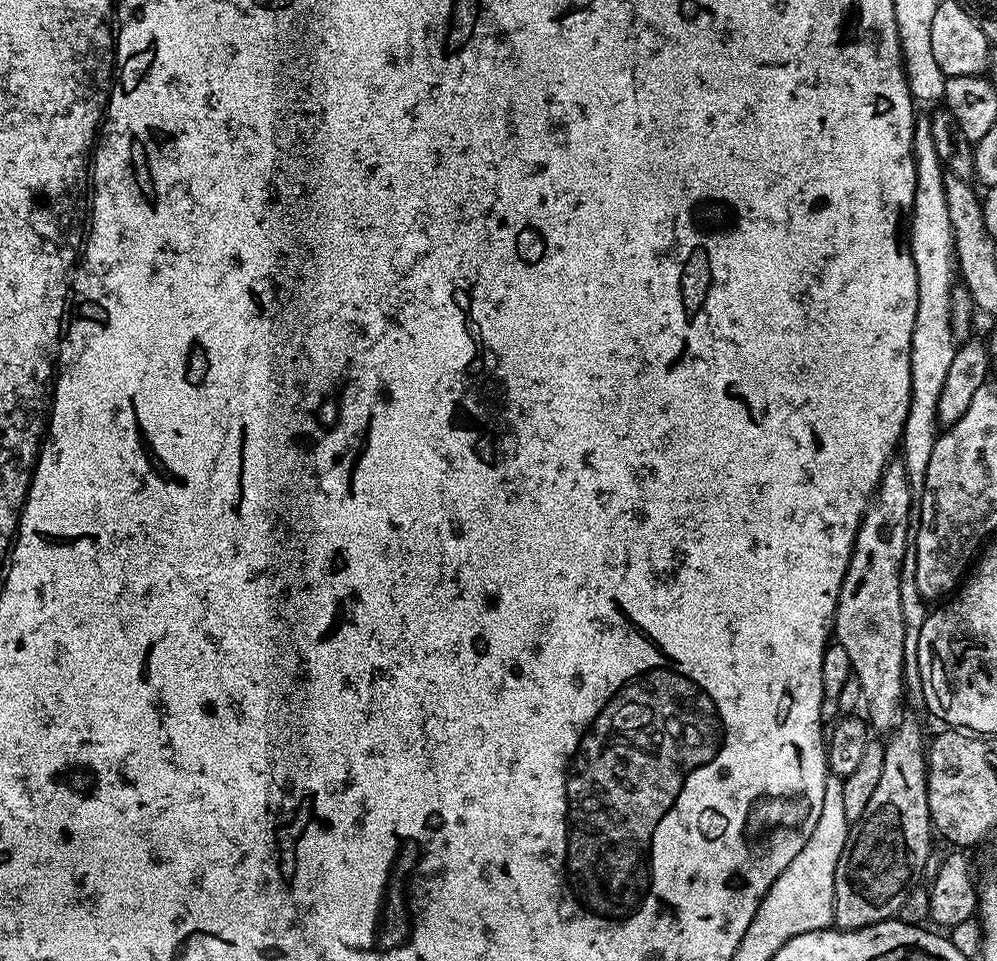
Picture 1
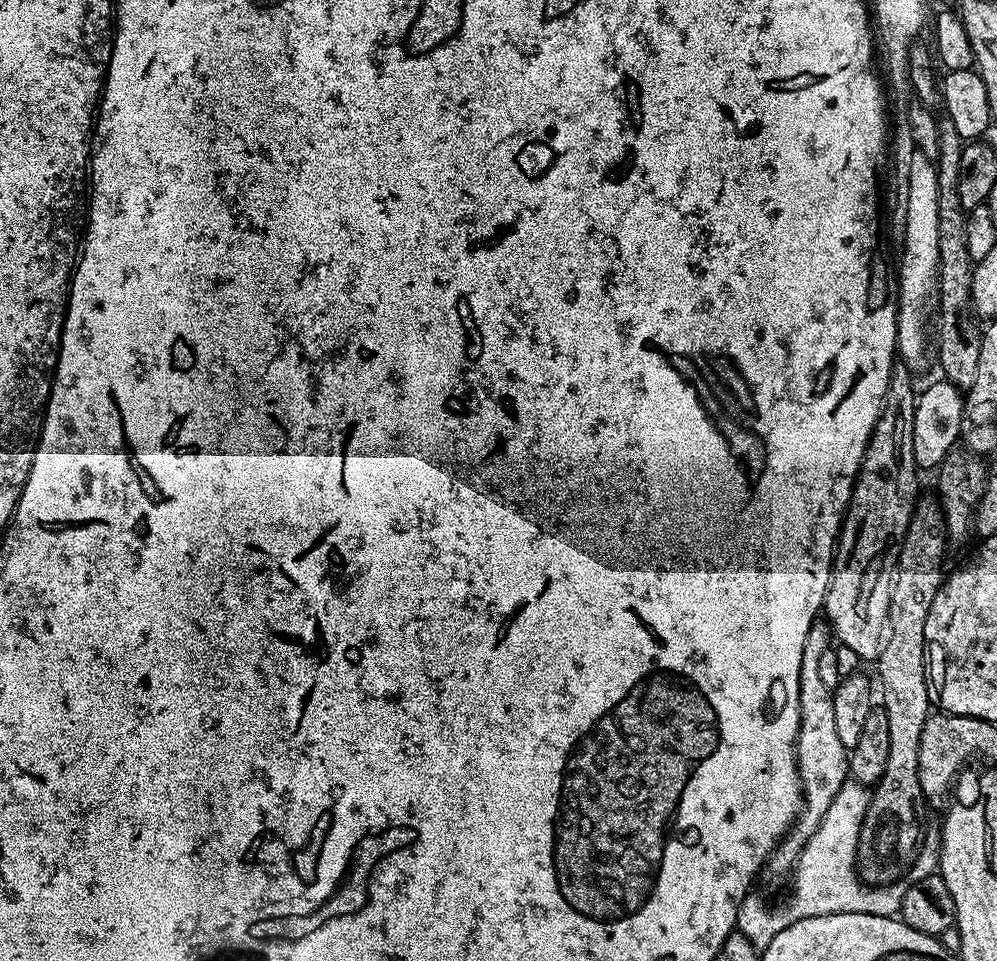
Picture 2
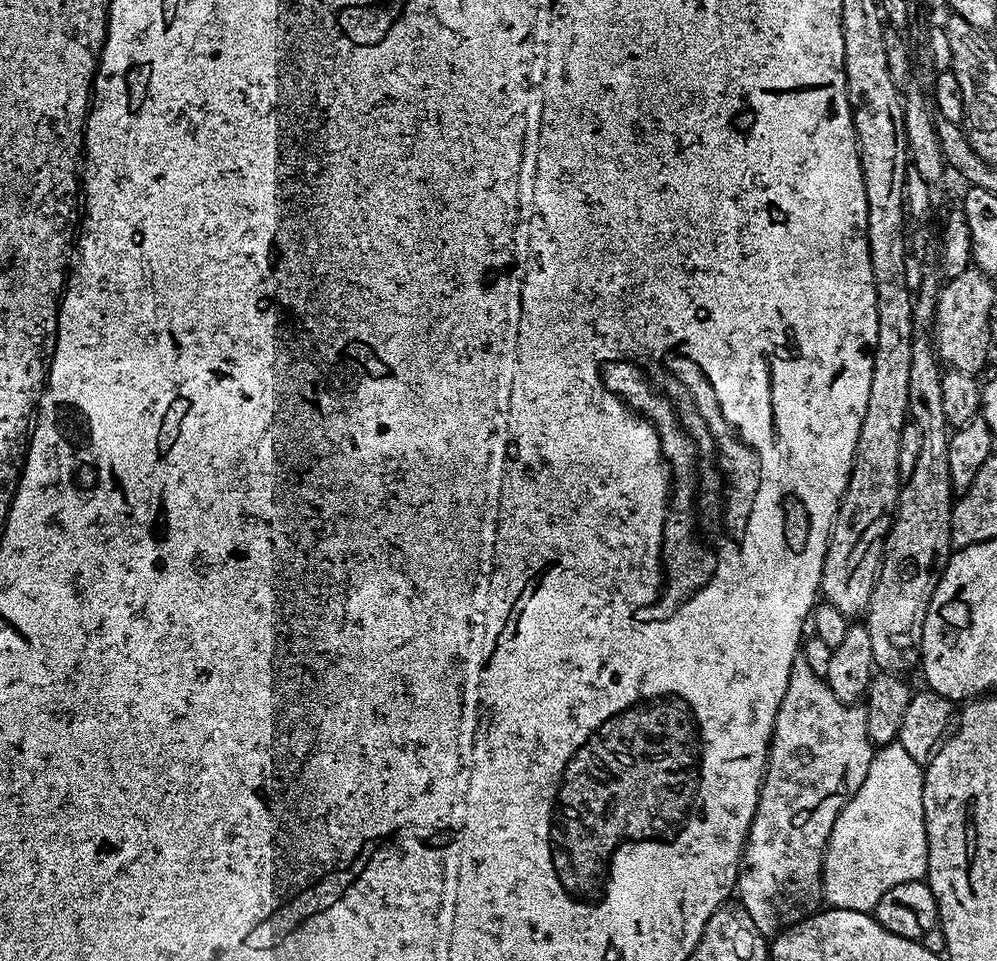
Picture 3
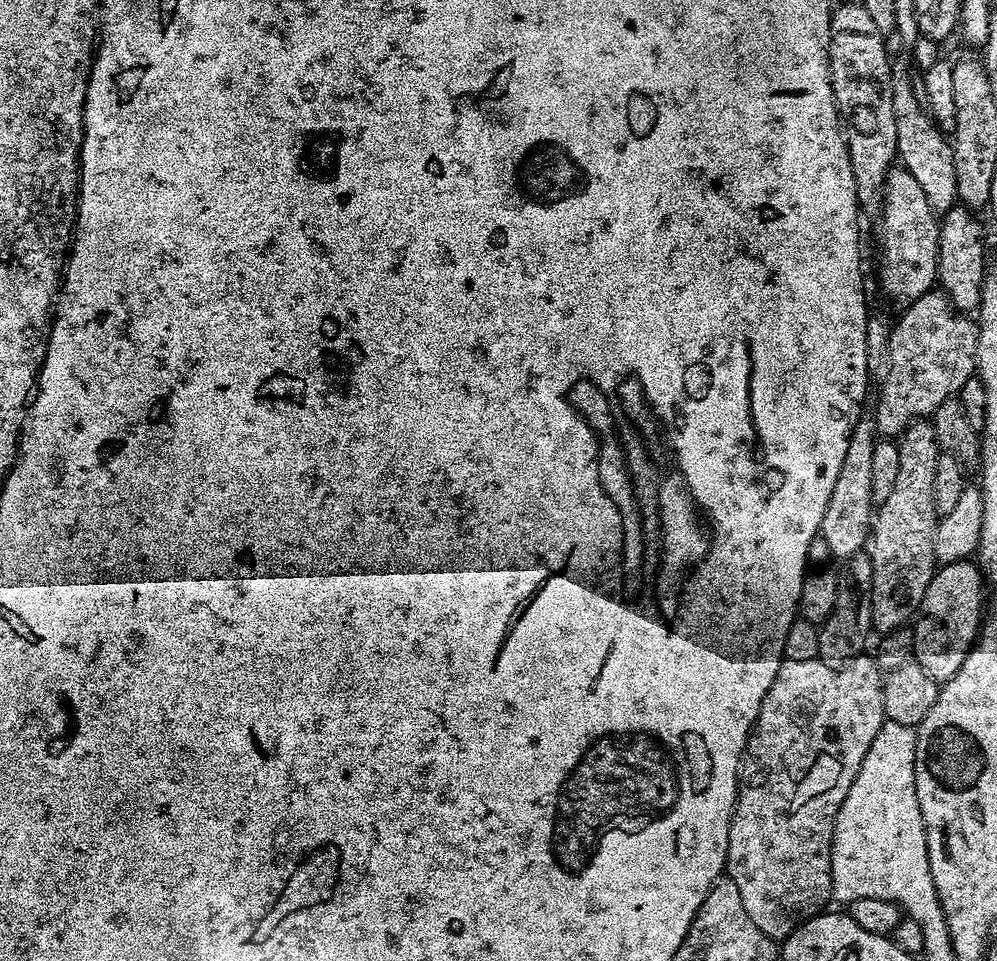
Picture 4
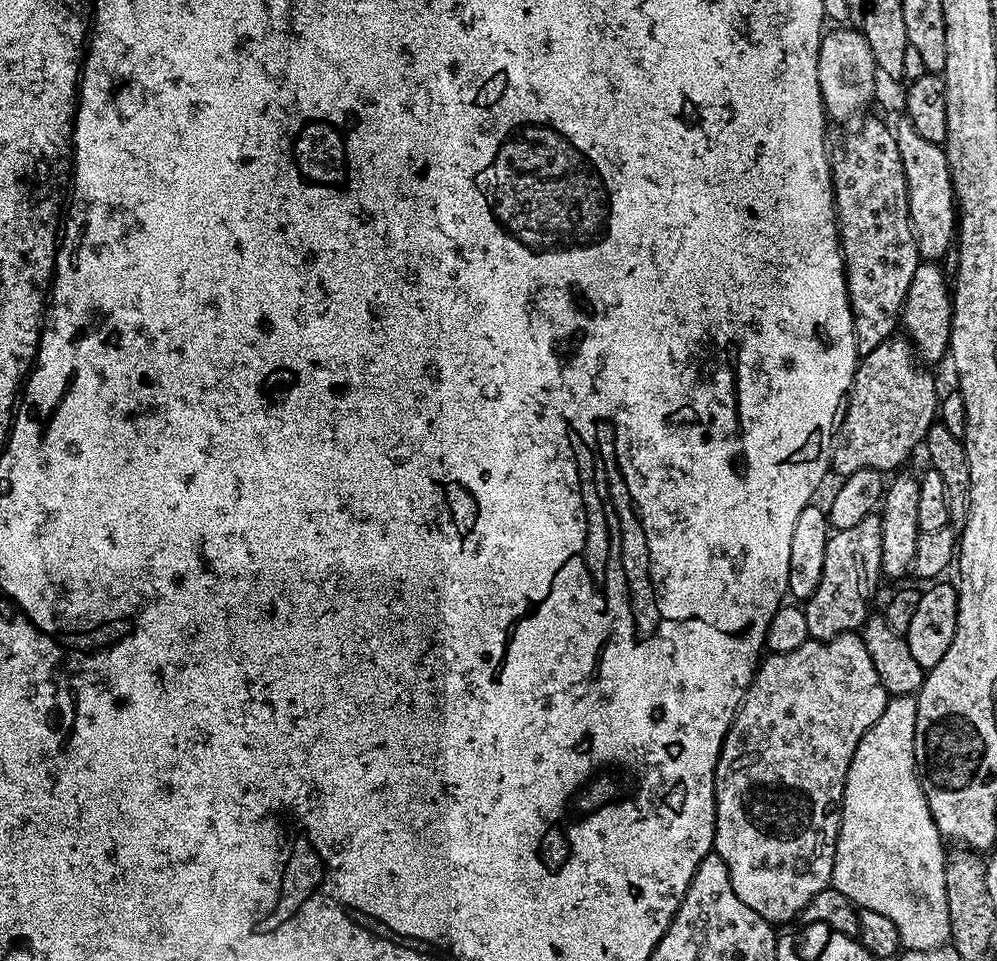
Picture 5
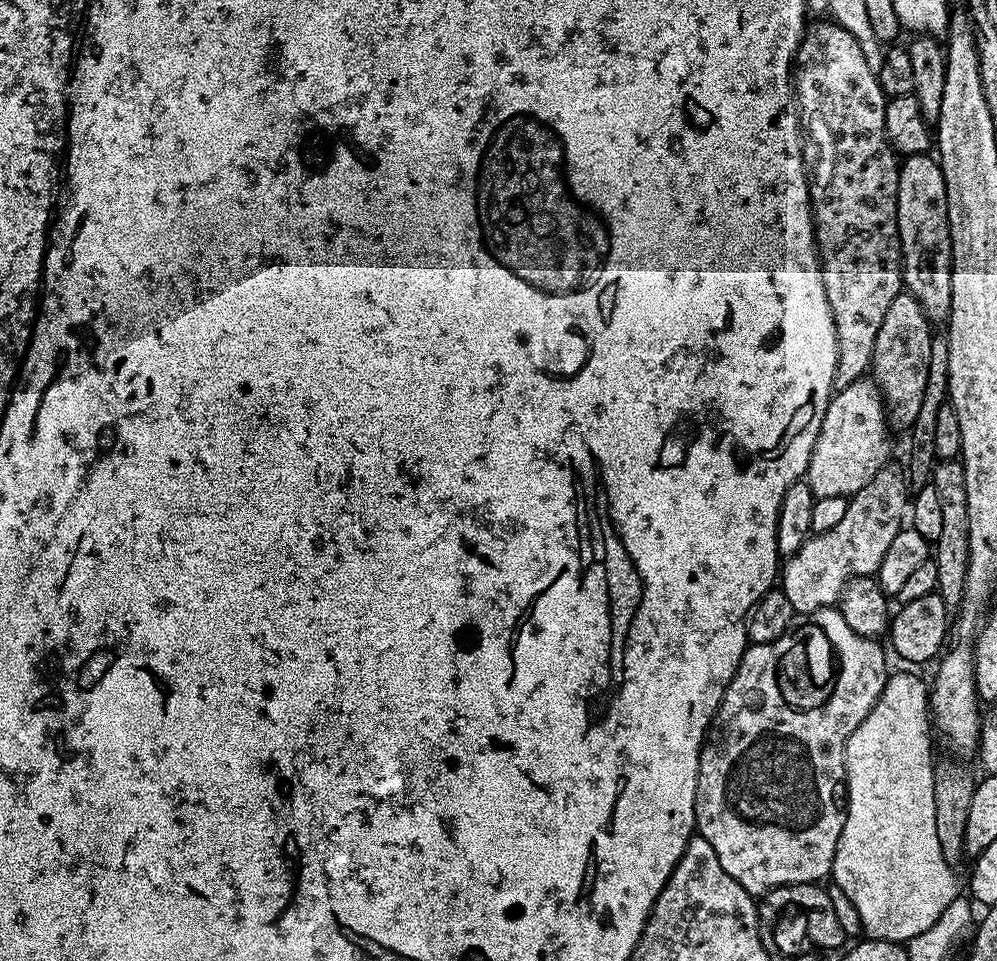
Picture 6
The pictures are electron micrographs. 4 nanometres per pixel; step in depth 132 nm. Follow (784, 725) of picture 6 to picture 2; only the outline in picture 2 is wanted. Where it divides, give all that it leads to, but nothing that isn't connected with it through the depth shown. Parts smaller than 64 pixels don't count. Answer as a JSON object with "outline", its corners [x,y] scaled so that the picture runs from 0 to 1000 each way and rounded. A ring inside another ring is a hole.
{"outline":[[[820,643],[812,651],[812,660],[808,660],[808,672],[804,672],[804,693],[800,710],[802,759],[798,765],[798,800],[802,803],[804,836],[802,845],[798,848],[798,854],[774,883],[774,889],[768,896],[768,907],[774,912],[788,911],[789,913],[797,904],[808,876],[812,876],[816,864],[820,864],[824,851],[828,851],[828,843],[832,841],[832,835],[837,835],[841,822],[853,807],[851,801],[853,783],[845,776],[845,772],[841,769],[841,759],[837,757],[835,717],[829,716],[824,710],[820,698],[824,676],[832,673],[835,665],[835,655],[831,653],[829,644]]]}

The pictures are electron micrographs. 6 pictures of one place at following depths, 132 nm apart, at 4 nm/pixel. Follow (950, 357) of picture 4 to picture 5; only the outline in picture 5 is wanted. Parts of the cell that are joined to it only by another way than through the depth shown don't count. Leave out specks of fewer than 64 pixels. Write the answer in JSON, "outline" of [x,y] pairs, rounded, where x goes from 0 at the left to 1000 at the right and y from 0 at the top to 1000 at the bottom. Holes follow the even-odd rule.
{"outline":[[[896,352],[885,356],[885,360],[877,360],[873,368],[862,371],[859,392],[855,395],[855,407],[849,413],[849,424],[846,426],[835,464],[834,486],[838,490],[840,487],[844,491],[844,496],[851,496],[855,491],[866,487],[875,487],[891,493],[910,484],[907,482],[910,481],[911,473],[928,461],[930,448],[941,437],[939,395],[931,387],[934,386],[921,378],[921,371],[914,357],[907,352],[904,354]]]}

